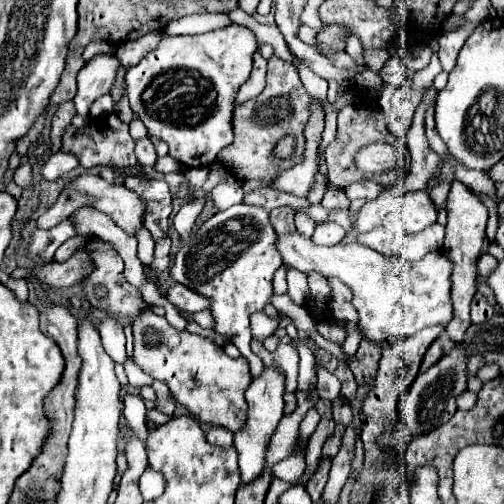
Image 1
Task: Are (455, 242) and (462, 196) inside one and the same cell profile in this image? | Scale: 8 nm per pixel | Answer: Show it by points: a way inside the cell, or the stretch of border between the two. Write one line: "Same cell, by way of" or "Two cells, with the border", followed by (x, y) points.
Same cell, by way of (455, 219)

